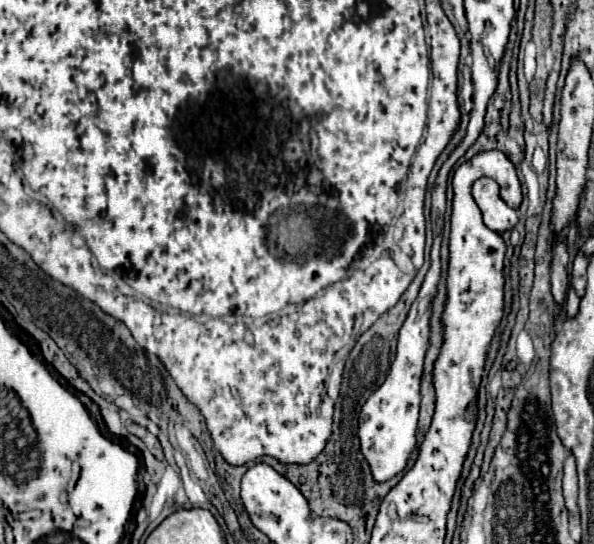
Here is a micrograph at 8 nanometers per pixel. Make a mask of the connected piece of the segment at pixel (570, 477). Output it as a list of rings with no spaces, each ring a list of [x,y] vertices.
[[[568,456],[564,462],[564,480],[562,480],[562,490],[564,490],[564,502],[568,508],[568,514],[574,516],[578,512],[576,506],[576,496],[578,496],[578,478],[576,478],[576,466],[574,458]]]

